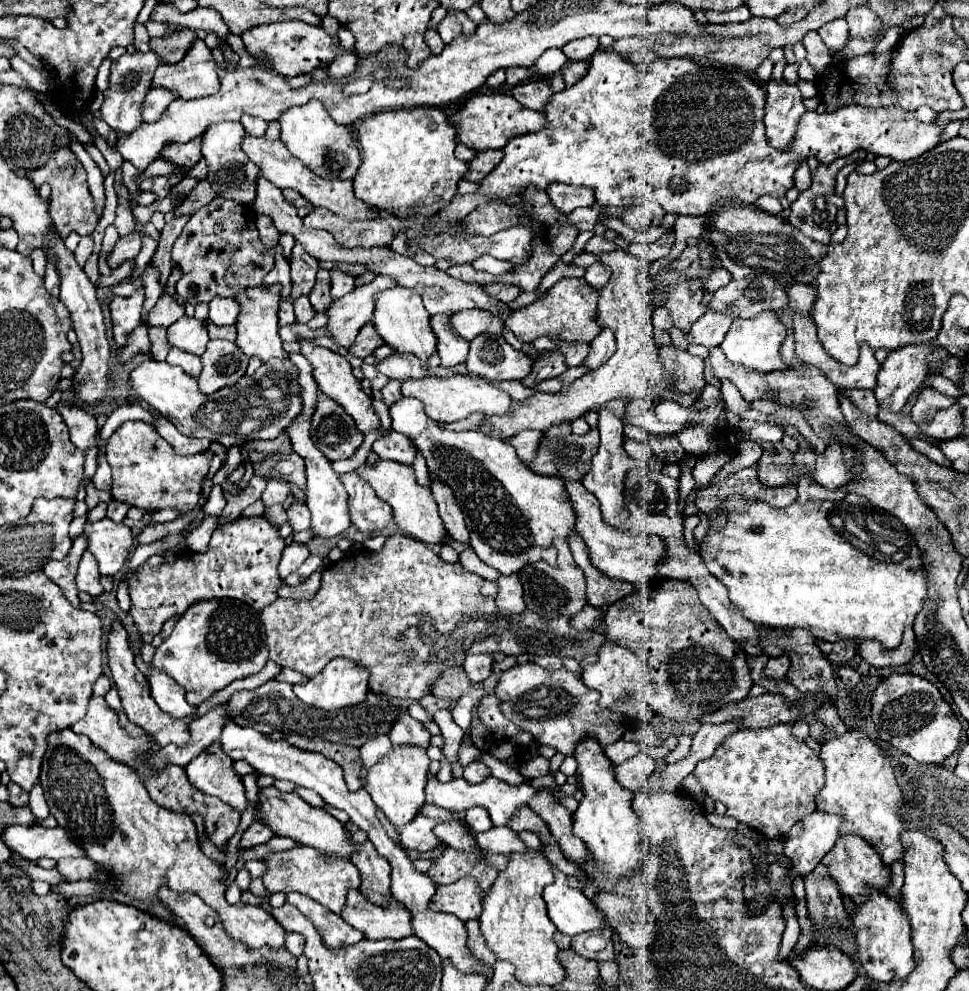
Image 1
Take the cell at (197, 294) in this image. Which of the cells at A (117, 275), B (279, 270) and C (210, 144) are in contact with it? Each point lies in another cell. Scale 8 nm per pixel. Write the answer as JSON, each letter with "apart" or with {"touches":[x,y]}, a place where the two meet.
{"A":"apart","B":{"touches":[273,266]},"C":{"touches":[231,200]}}

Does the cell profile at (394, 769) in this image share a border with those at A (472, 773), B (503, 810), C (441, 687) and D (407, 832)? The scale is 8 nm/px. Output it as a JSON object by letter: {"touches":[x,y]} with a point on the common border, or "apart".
{"A":"apart","B":{"touches":[424,787]},"C":"apart","D":{"touches":[413,818]}}

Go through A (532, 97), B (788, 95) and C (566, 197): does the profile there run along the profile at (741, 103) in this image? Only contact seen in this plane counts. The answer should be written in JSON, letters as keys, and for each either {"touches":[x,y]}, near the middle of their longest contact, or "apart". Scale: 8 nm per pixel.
{"A":{"touches":[548,102]},"B":{"touches":[765,126]},"C":{"touches":[574,185]}}

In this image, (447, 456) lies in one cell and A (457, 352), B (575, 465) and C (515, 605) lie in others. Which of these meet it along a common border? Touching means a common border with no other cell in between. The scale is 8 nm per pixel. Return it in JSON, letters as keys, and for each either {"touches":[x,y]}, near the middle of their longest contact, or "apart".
{"A":"apart","B":{"touches":[544,475]},"C":{"touches":[509,574]}}

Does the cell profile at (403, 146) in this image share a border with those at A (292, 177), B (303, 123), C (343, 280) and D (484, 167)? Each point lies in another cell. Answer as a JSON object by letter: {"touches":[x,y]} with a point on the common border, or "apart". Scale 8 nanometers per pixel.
{"A":{"touches":[359,198]},"B":{"touches":[360,154]},"C":"apart","D":{"touches":[466,170]}}

